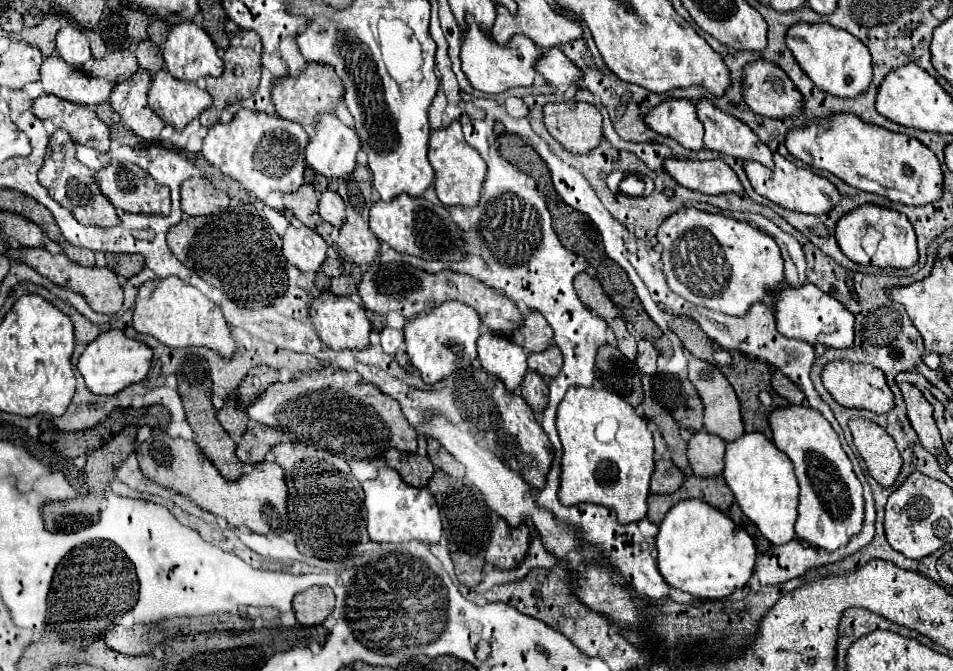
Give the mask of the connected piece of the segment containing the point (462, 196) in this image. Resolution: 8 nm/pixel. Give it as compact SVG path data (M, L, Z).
M452 121L452 125L442 127L442 129L434 129L430 133L428 159L430 159L430 165L434 167L434 173L436 173L434 189L436 189L436 195L444 207L450 207L450 205L474 207L478 203L480 191L482 191L482 181L486 175L486 163L480 157L480 153L464 141L462 127L458 121Z

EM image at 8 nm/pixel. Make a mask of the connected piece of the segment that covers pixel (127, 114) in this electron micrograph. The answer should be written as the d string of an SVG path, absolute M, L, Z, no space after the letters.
M136 71L130 79L114 85L108 103L120 115L122 123L138 137L146 141L156 141L164 127L164 121L148 107L148 83L150 73Z

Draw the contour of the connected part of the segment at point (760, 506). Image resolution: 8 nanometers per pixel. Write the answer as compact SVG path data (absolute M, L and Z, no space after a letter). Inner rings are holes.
M752 431L732 443L726 443L722 475L744 515L770 543L782 545L796 537L794 521L798 507L798 481L794 477L792 461L770 439Z

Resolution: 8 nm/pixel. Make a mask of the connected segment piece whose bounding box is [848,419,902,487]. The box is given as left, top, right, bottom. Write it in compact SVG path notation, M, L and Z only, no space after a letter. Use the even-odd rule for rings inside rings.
M852 419L848 425L854 445L872 479L884 487L890 487L902 467L902 457L894 445L894 439L870 419Z

